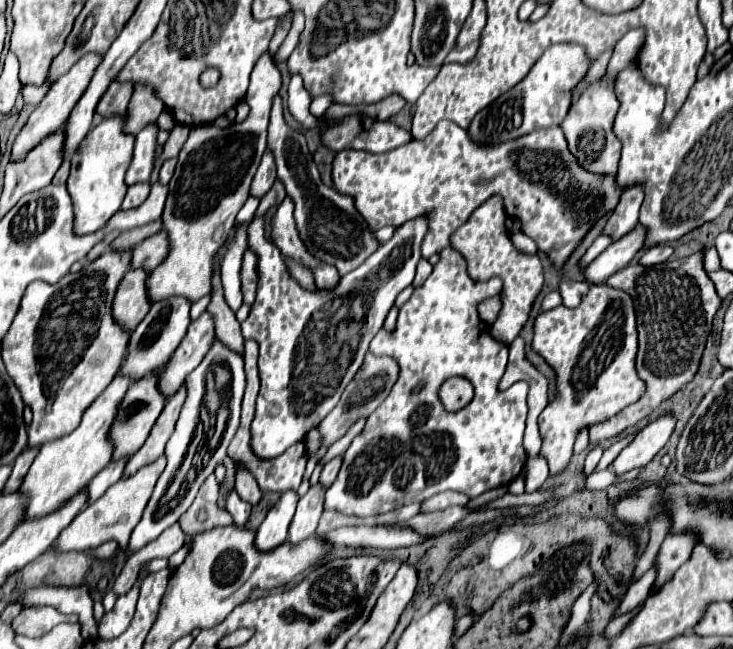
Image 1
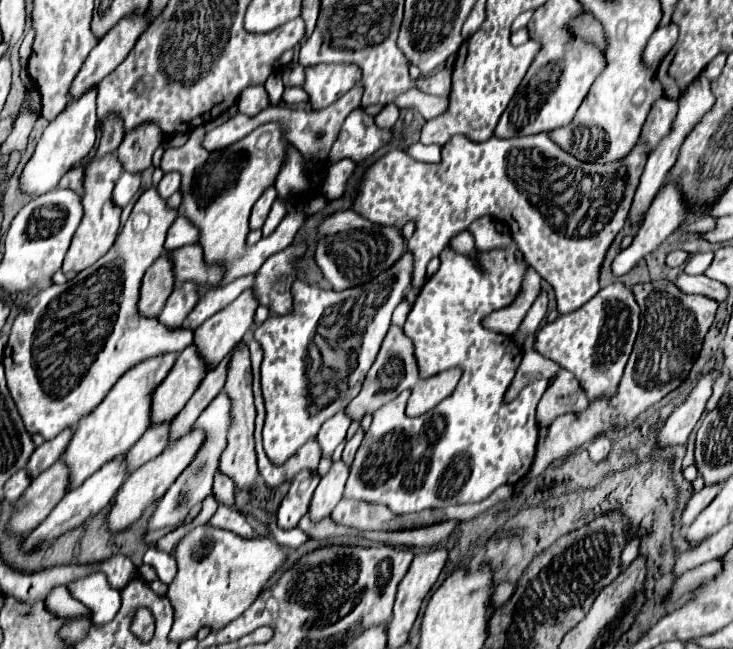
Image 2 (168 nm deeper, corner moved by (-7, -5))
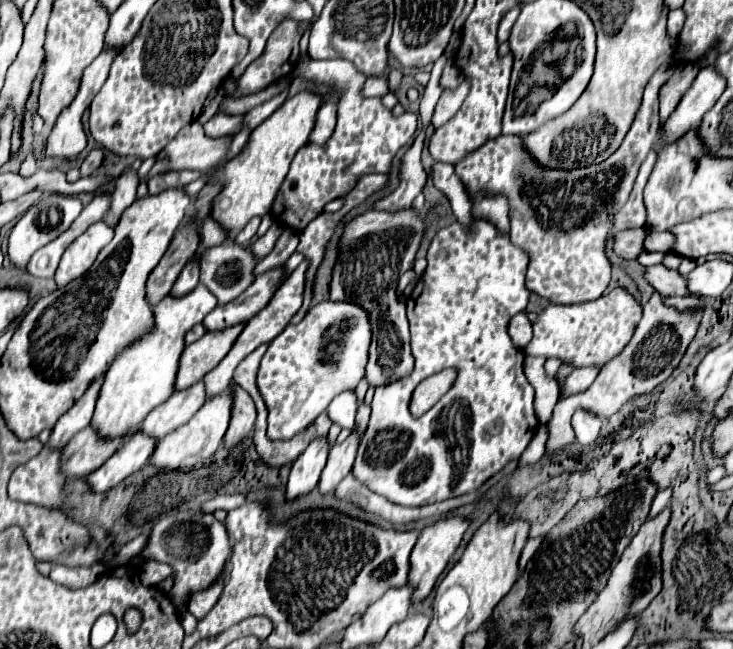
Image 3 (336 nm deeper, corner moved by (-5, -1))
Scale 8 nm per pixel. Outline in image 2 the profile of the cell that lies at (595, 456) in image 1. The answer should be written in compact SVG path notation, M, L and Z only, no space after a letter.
M606 436L596 438L596 440L588 446L588 454L590 454L592 462L602 462L602 460L606 460L608 452L610 452L610 440L608 440Z

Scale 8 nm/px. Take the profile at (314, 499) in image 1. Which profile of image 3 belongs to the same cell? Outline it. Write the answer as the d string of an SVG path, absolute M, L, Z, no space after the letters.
M352 430L350 436L342 442L342 444L334 444L332 450L330 450L330 456L328 456L328 464L320 476L320 490L322 494L334 490L340 480L352 470L352 464L354 464L354 458L356 458L356 450L358 450L358 444L360 444L360 432L358 430Z

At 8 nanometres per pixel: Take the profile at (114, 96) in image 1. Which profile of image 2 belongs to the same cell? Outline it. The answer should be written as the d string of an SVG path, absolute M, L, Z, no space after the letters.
M116 116L116 120L104 120L104 124L100 124L100 130L102 130L102 138L96 156L114 152L124 138L124 128L120 128L120 116Z

